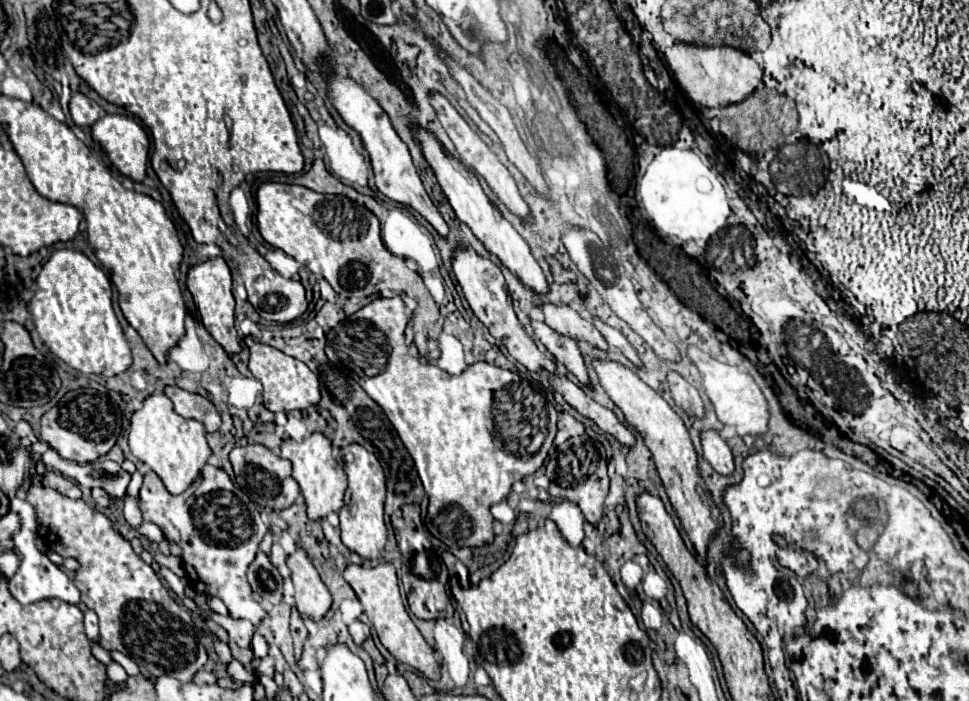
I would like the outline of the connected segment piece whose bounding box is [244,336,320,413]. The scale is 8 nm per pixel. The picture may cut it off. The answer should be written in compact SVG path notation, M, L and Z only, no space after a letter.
M250 336L244 338L249 349L248 368L256 379L262 381L264 391L264 407L270 411L292 411L292 409L306 409L310 405L316 405L320 401L320 381L316 373L312 373L302 361L270 347L264 343L254 341Z

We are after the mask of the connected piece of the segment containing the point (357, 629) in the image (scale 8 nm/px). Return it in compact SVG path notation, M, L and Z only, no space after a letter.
M354 621L354 623L350 623L348 629L350 629L350 635L354 637L354 641L356 641L358 645L364 643L364 639L370 635L370 627L368 627L366 623L362 623L362 621Z

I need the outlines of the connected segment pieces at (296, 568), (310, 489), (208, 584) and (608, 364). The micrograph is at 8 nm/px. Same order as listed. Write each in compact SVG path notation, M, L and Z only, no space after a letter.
M296 547L296 551L288 555L288 567L292 571L290 577L294 581L294 599L300 615L322 619L332 605L332 595L314 569L308 553L302 547Z
M312 433L304 437L302 443L296 443L294 439L286 439L282 445L282 457L292 461L292 477L298 481L302 495L308 505L308 517L310 519L324 519L330 511L340 511L342 507L342 497L346 491L346 473L338 465L338 461L332 457L332 443L326 435L322 433Z
M204 465L200 477L180 495L168 493L160 477L154 471L146 471L140 489L140 511L144 521L156 523L182 549L182 563L190 587L196 587L196 591L208 597L222 599L230 617L248 619L254 629L264 623L266 611L250 597L246 569L256 557L266 525L260 521L256 505L222 469Z
M592 359L592 367L594 367L604 391L624 411L626 421L630 425L634 425L640 431L640 435L644 437L644 443L652 451L660 479L666 487L670 503L672 503L676 515L680 517L680 523L682 523L688 539L692 541L694 549L700 555L706 555L710 537L718 529L722 517L720 517L720 509L712 503L710 493L706 491L706 485L698 473L698 457L696 457L696 451L692 447L692 441L690 441L690 435L688 435L684 421L662 399L662 395L658 391L654 391L634 371L620 365L618 361Z

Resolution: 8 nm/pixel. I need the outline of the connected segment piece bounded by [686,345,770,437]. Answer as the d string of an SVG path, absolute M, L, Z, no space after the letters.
M686 345L686 355L692 359L692 363L700 369L702 373L702 385L706 389L708 399L712 401L718 419L724 425L730 425L736 429L738 435L760 435L766 433L768 429L768 403L760 391L760 387L754 383L754 379L742 371L740 367L730 367L726 363L716 361L714 357L710 357L708 353L704 353L702 349L694 347L694 345Z

